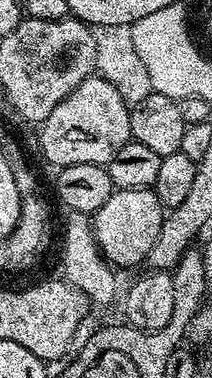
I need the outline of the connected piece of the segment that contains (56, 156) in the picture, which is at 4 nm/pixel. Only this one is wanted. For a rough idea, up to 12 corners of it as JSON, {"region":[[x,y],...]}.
{"region":[[81,81],[38,128],[56,168],[106,165],[131,139],[129,104]]}

